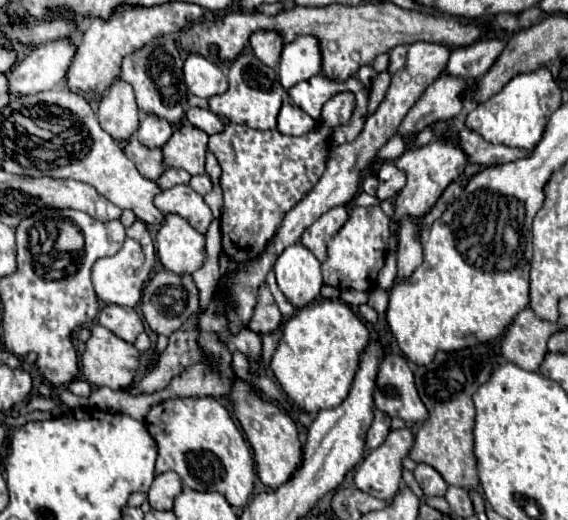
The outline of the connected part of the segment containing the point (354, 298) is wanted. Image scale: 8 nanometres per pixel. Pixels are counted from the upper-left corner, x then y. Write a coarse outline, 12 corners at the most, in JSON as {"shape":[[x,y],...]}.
{"shape":[[344,290],[340,300],[350,306],[360,306],[368,298],[366,292]]}

